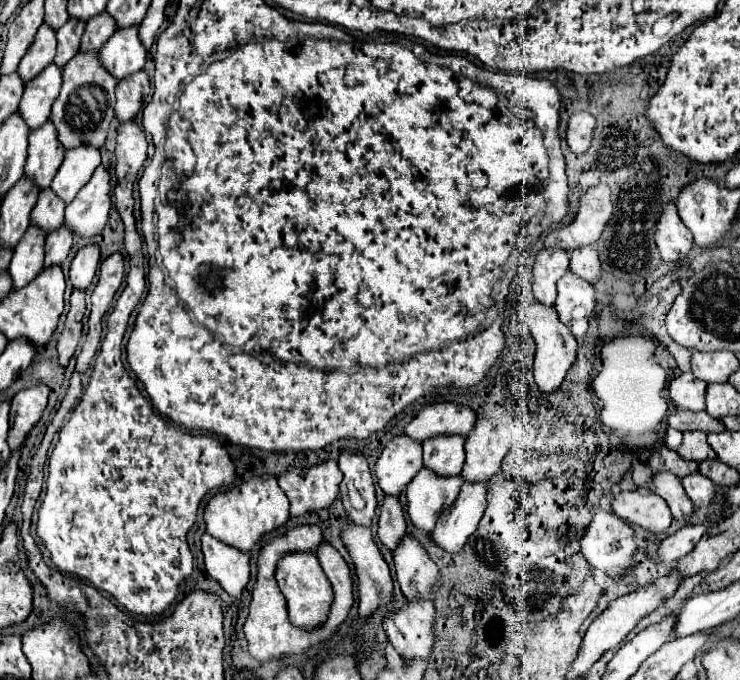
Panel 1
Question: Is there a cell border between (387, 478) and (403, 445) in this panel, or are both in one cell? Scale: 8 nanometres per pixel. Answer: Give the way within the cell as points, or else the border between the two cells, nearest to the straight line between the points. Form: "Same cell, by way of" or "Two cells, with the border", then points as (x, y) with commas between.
Same cell, by way of (390, 481)

